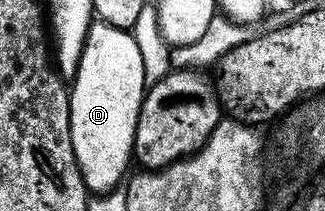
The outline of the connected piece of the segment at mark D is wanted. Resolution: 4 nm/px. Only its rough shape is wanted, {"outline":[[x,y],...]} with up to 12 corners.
{"outline":[[95,20],[69,86],[76,163],[120,185],[145,83],[134,36]]}

